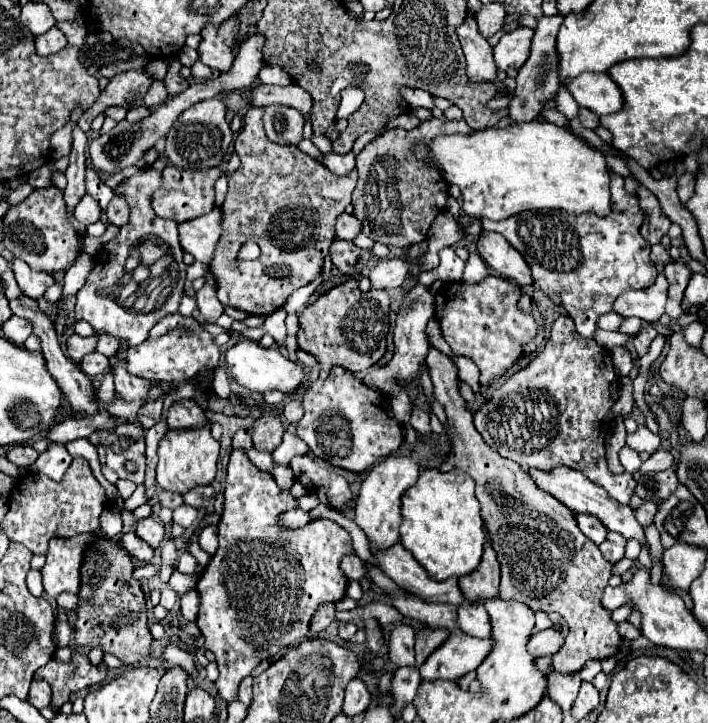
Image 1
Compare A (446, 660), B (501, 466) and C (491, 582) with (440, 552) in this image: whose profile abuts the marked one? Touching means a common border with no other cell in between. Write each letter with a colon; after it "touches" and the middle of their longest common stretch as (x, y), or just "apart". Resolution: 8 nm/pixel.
A: apart
B: touches (476, 497)
C: touches (479, 563)

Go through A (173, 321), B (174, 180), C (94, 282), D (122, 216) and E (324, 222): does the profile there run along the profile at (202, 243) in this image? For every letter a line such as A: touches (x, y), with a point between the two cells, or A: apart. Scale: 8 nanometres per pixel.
A: apart
B: touches (197, 217)
C: touches (179, 239)
D: apart
E: touches (219, 237)

